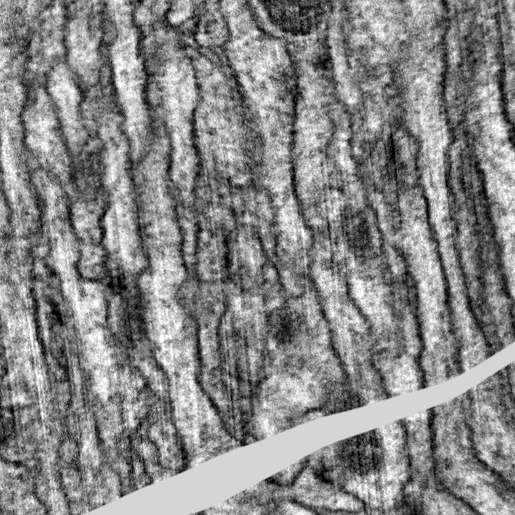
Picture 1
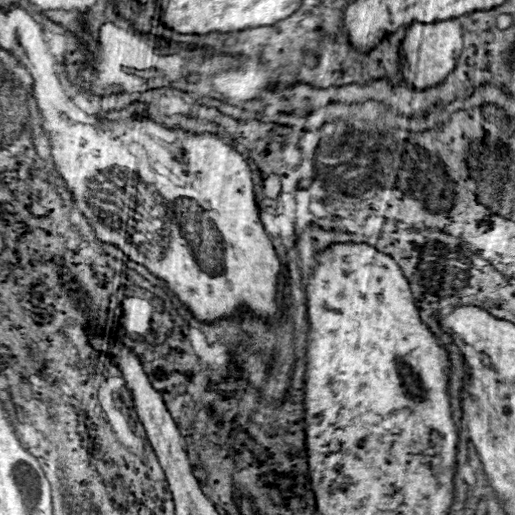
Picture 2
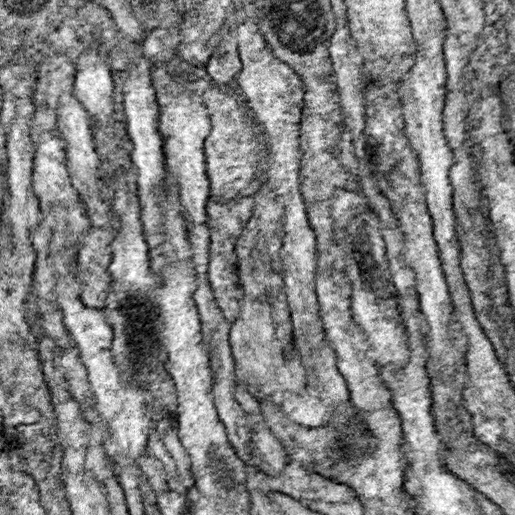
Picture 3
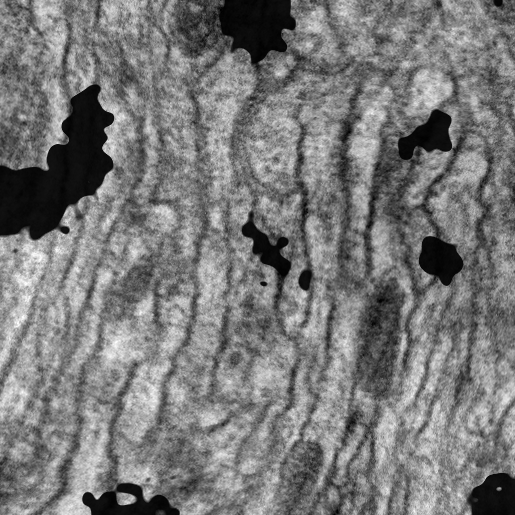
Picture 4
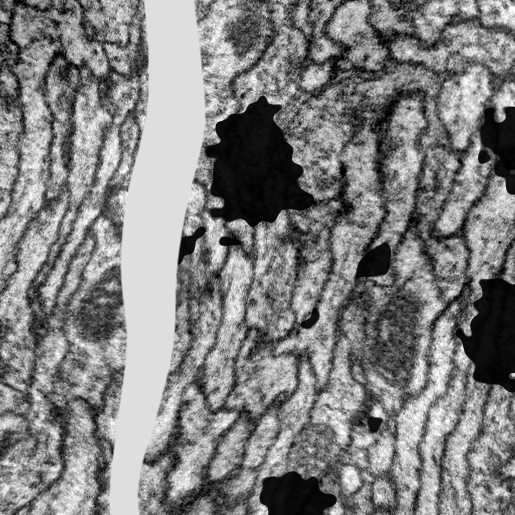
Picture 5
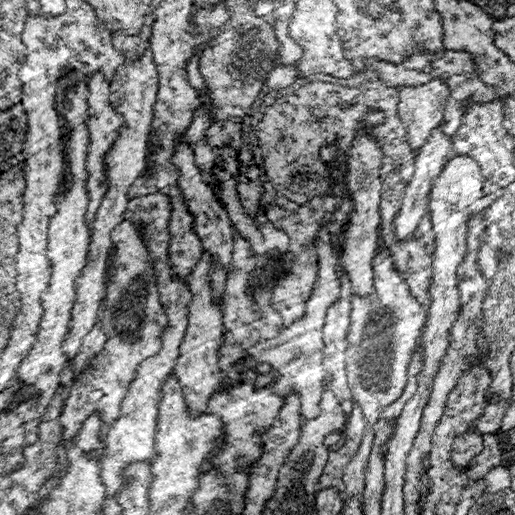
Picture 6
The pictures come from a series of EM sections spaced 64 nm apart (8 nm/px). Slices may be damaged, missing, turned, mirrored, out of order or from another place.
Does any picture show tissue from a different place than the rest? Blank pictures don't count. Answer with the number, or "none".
2

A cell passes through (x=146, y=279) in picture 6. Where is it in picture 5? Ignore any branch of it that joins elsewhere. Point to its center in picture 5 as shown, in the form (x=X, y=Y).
(x=102, y=333)

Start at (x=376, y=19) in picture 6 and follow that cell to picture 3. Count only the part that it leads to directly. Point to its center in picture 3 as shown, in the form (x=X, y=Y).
(x=153, y=4)

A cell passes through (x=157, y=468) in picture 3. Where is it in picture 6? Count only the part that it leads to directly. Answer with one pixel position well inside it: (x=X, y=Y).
(x=353, y=514)

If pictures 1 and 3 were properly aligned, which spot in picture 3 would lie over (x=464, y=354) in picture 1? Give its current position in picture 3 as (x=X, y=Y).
(x=470, y=357)

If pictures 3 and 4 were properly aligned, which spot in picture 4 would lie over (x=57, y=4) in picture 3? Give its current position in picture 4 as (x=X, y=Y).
(x=474, y=11)

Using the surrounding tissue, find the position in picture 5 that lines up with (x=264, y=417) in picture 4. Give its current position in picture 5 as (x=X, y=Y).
(x=273, y=406)

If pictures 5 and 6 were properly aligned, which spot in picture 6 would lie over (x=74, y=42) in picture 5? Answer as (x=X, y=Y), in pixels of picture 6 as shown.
(x=85, y=41)

